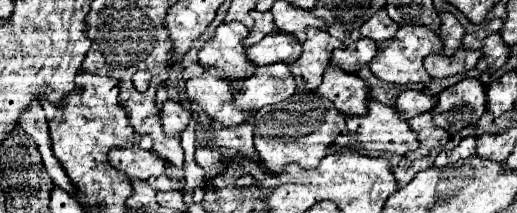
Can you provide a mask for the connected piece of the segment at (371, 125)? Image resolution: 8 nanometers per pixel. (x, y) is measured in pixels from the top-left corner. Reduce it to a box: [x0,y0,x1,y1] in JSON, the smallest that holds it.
[346,102,420,154]

